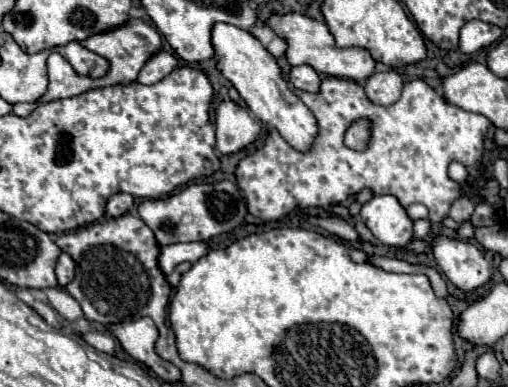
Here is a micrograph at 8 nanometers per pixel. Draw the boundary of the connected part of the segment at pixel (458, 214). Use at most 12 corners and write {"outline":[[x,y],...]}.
{"outline":[[458,198],[449,210],[457,223],[469,221],[475,210],[467,198]]}

